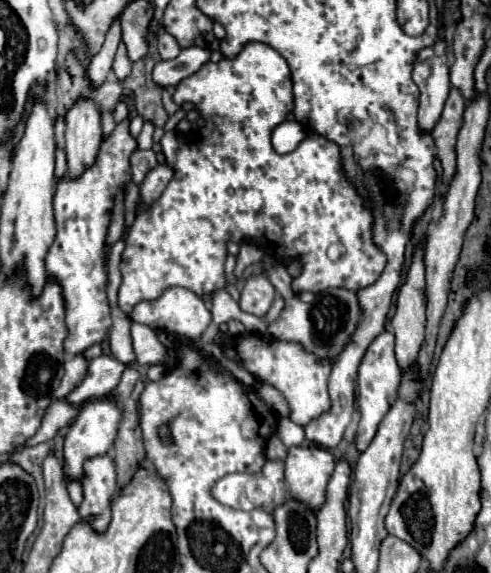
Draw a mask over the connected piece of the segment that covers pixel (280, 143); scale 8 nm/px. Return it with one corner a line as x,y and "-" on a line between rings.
283,121
273,131
273,147
277,153
291,153
305,137
305,129
297,121

